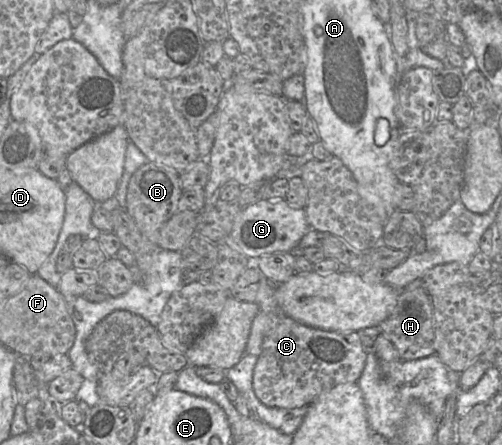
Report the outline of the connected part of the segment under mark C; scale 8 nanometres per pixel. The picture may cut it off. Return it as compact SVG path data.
M262 283L256 304L266 316L262 351L253 370L252 388L265 406L293 409L309 406L322 393L345 383L357 383L365 368L367 354L356 332L320 330L288 317L276 300L276 286Z

